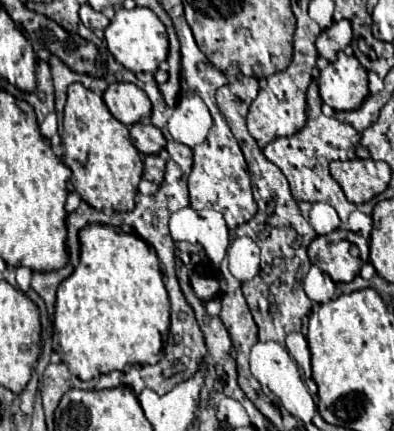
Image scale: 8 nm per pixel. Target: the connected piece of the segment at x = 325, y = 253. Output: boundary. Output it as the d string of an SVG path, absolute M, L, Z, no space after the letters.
M335 230L325 236L317 236L307 252L309 260L331 276L333 282L351 282L361 270L359 236L347 230Z

